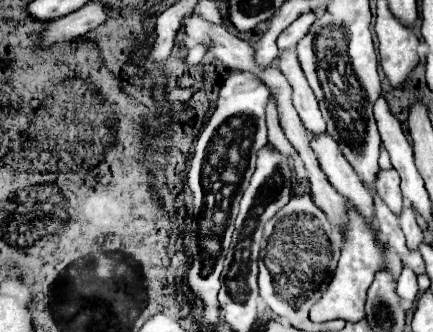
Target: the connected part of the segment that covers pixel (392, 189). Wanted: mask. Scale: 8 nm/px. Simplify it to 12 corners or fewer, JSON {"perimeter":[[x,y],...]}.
{"perimeter":[[396,170],[380,172],[374,188],[396,216],[402,192]]}

